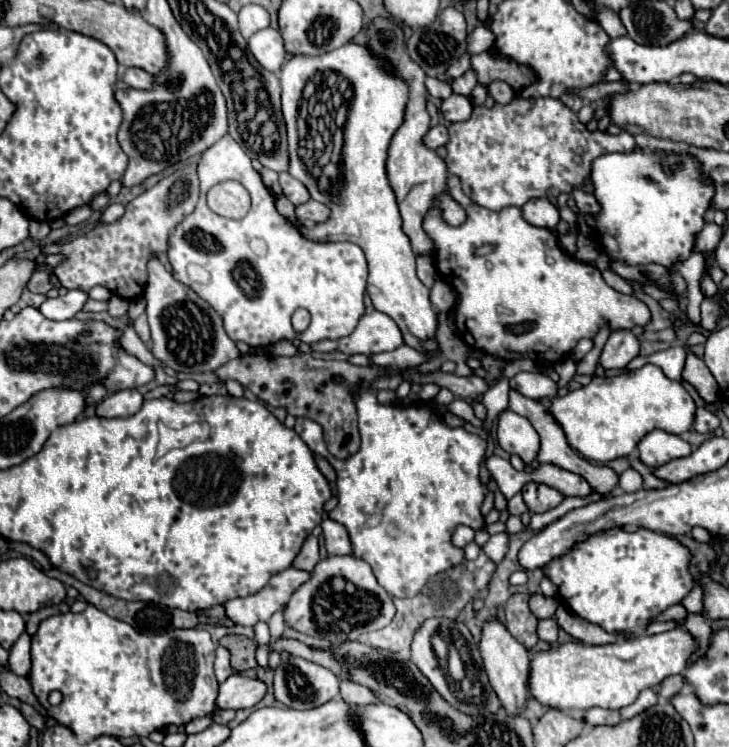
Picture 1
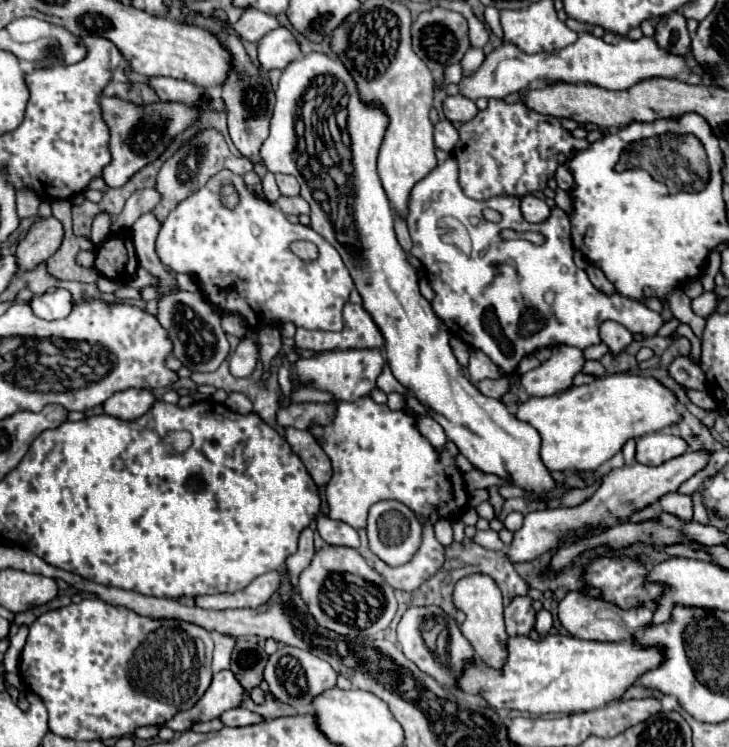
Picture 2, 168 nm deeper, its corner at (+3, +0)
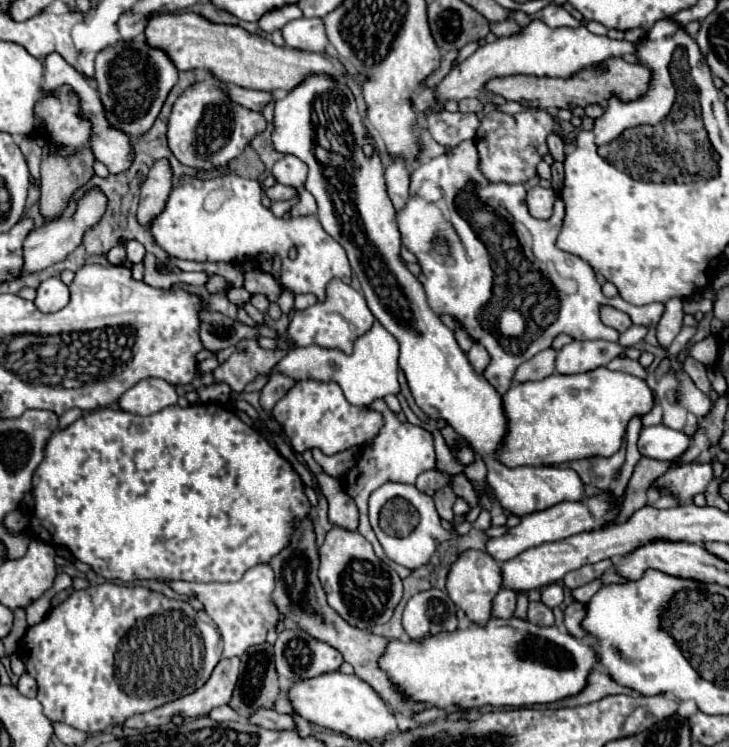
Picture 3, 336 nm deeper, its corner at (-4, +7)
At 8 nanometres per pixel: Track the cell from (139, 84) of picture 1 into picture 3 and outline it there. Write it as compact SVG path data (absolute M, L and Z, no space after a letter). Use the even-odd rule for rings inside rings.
M229 85L227 87L229 95L233 101L237 101L239 105L253 109L253 111L263 111L263 107L271 101L275 101L273 93L265 93L265 91L253 91L253 89L243 89L237 85Z

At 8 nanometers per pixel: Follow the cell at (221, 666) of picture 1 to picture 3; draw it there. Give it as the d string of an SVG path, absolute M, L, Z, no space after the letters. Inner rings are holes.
M267 563L247 569L247 573L237 583L189 583L189 581L163 581L173 591L195 597L203 603L205 613L215 621L220 635L223 635L225 649L223 657L243 655L249 647L261 645L267 639L267 631L273 629L279 621L279 611L269 601L269 595L275 589L275 575Z

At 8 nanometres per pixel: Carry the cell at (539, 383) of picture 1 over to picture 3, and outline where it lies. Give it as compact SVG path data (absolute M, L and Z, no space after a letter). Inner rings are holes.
M571 341L569 345L565 345L557 359L555 359L555 367L557 373L563 375L573 375L573 373L583 373L583 371L593 371L595 367L607 365L611 359L615 359L617 355L625 353L627 349L621 347L619 343L611 343L611 341Z

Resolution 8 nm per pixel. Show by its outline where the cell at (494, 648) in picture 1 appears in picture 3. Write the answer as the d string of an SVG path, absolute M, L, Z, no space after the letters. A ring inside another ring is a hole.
M467 549L463 551L457 561L451 565L447 579L445 579L447 593L455 605L459 605L469 619L475 619L477 623L483 623L483 619L491 619L491 599L501 589L501 567L487 555L485 551Z

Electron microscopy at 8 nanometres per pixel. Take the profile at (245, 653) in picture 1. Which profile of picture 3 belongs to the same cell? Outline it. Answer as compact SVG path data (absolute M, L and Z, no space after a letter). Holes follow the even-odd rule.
M261 643L259 647L251 647L243 653L241 657L241 675L237 681L237 687L233 691L233 697L229 701L229 705L237 711L239 717L249 719L257 709L265 707L265 709L273 709L275 699L279 695L279 679L277 679L277 671L275 671L275 659L273 659L273 645L269 643Z

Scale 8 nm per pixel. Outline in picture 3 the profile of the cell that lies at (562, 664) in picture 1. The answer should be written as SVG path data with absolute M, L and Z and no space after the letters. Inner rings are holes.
M519 617L509 619L489 619L485 625L471 623L467 629L455 629L451 633L443 631L429 635L421 641L401 641L391 639L385 653L379 657L379 667L387 673L393 687L413 703L425 703L431 707L523 707L523 705L543 705L565 699L579 693L589 671L597 665L597 655L591 644L577 641L567 631L559 627L537 627Z

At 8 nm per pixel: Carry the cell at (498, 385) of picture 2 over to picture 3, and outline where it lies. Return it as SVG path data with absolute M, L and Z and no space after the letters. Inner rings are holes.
M553 347L537 353L531 361L523 363L517 373L515 381L527 381L527 379L545 379L547 375L555 373L555 355L557 351Z

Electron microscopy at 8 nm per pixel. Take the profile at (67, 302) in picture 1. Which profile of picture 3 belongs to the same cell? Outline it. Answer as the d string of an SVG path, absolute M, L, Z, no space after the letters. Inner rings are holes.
M51 277L37 287L35 305L41 313L55 313L63 309L67 303L69 303L69 289L61 279Z

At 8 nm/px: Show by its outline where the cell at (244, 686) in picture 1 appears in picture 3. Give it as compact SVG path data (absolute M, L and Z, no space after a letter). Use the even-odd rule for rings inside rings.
M239 657L221 659L221 661L217 663L217 667L213 669L211 677L207 679L207 683L205 683L201 689L197 689L197 691L193 691L193 693L189 693L189 695L185 695L185 697L179 697L179 699L175 699L175 701L171 701L171 703L165 703L165 705L161 705L161 707L155 707L155 709L147 711L147 713L131 715L129 719L125 719L123 725L125 725L125 727L131 727L131 729L143 729L143 727L153 727L153 725L165 725L165 723L169 723L169 719L175 717L175 715L181 715L181 717L201 717L201 715L209 715L211 709L229 703L231 691L235 689L235 683L237 683L237 677L239 677Z

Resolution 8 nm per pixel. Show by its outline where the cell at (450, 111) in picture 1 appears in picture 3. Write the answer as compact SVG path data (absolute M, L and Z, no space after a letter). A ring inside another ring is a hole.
M461 99L459 101L459 111L463 111L463 113L481 113L483 103L479 99Z

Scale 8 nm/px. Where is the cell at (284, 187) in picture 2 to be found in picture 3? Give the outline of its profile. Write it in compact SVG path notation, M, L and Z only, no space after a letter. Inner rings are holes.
M285 155L281 161L277 161L273 165L271 173L277 183L301 189L307 179L307 165L301 159L297 159L295 155Z

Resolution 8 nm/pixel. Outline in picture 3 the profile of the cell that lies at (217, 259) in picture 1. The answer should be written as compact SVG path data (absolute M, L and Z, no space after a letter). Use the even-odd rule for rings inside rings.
M191 175L179 177L171 189L171 195L165 203L165 209L149 223L149 231L153 239L177 259L191 259L191 261L243 261L255 259L255 255L267 251L271 255L281 257L281 277L277 279L283 283L285 289L291 289L295 295L299 293L313 293L317 299L323 299L323 291L333 277L343 279L343 283L351 283L351 267L345 249L321 227L315 217L295 217L295 219L277 219L271 209L263 205L263 191L259 181L243 179L239 175L221 175L215 179L197 179ZM297 249L297 257L289 259L289 251Z

